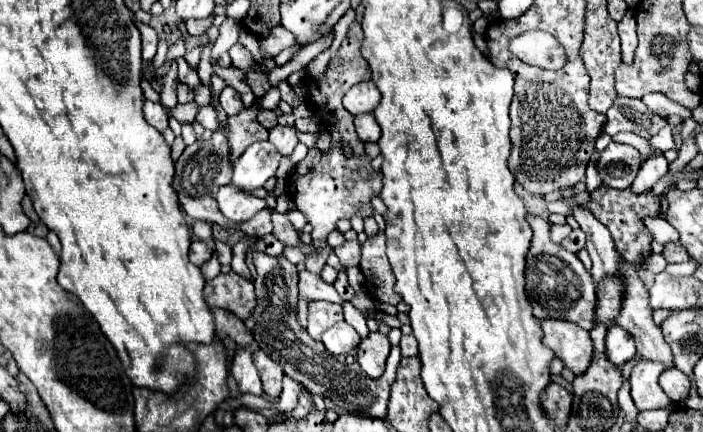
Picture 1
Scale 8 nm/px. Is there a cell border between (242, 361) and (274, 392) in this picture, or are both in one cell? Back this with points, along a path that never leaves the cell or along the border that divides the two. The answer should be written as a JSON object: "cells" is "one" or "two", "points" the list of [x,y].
{"cells":"two","points":[[252,348],[252,358],[254,364],[256,365],[256,368],[258,369],[263,384],[264,395]]}

